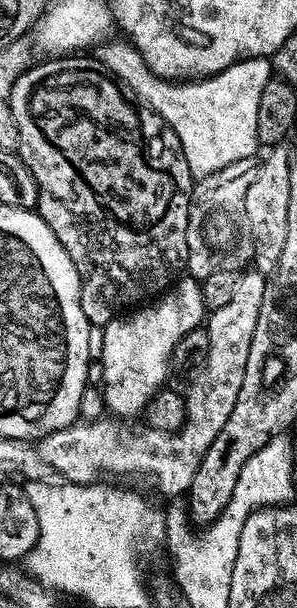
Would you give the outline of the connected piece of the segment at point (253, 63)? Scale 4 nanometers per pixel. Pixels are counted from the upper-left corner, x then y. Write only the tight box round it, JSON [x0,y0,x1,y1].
[95,39,271,178]

